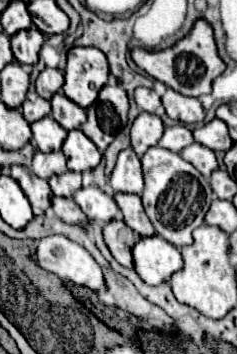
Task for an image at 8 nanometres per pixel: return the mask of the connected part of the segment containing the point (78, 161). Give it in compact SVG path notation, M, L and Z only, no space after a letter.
M77 129L67 135L63 153L67 157L69 171L91 171L101 161L101 153L95 149L95 145L91 145L91 141L87 141L87 137L83 137L83 133Z

